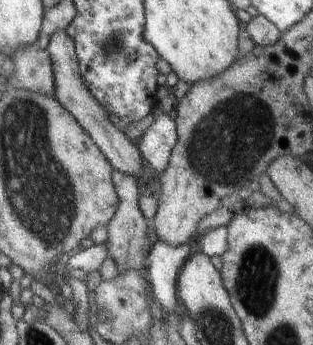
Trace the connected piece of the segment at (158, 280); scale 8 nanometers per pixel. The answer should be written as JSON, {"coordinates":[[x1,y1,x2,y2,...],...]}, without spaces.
{"coordinates":[[157,241,150,247,146,257,146,280,151,283,152,295,164,312,177,310,180,305,176,281,195,247,196,241,181,246]]}

